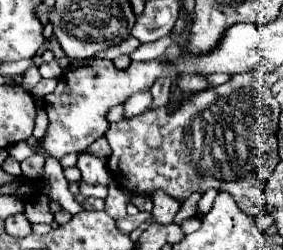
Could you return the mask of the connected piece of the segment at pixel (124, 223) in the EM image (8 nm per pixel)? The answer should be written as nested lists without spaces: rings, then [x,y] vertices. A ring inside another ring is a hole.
[[[138,212],[134,216],[125,216],[125,218],[117,220],[117,228],[119,228],[123,234],[131,234],[135,228],[139,228],[141,222],[145,222],[149,219],[154,220],[151,212]]]

